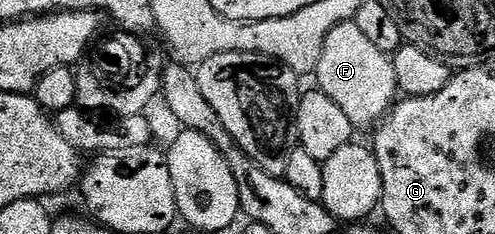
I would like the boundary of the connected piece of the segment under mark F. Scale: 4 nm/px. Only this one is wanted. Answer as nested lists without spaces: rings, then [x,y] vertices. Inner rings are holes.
[[[356,22],[342,23],[327,34],[327,42],[323,46],[323,54],[319,58],[319,66],[315,73],[316,87],[358,129],[372,129],[393,107],[399,96],[395,70],[390,53],[379,50],[367,37],[359,31]]]

